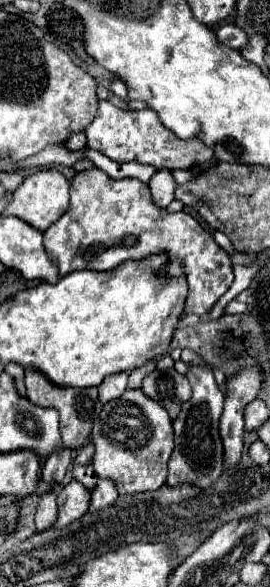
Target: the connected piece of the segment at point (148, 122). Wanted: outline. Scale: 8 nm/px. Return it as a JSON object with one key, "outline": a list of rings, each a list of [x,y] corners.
{"outline":[[[109,101],[99,103],[97,117],[85,129],[87,147],[95,149],[117,163],[145,163],[155,165],[157,169],[191,169],[197,163],[213,159],[213,149],[207,147],[197,137],[193,139],[179,139],[173,131],[165,129],[153,109],[143,111],[123,111]]]}

